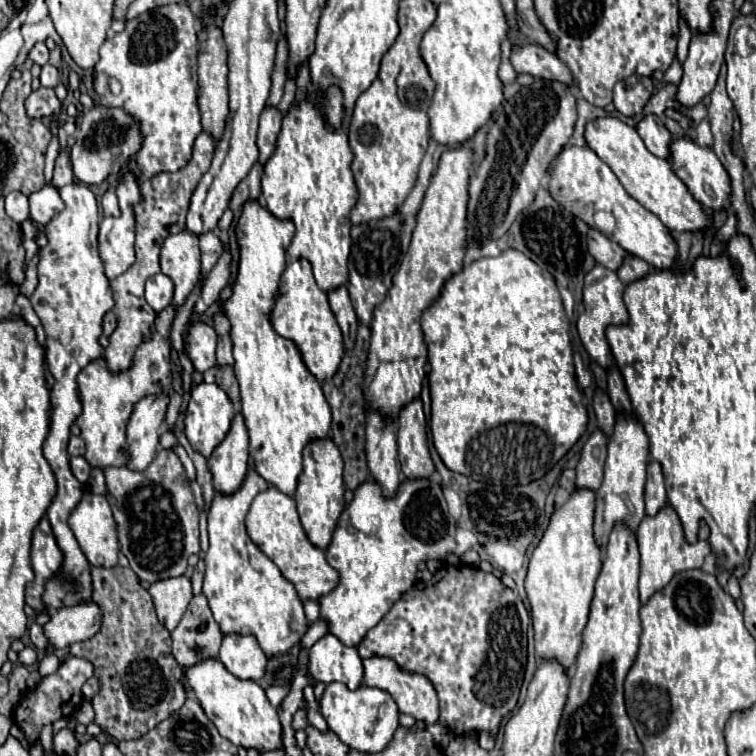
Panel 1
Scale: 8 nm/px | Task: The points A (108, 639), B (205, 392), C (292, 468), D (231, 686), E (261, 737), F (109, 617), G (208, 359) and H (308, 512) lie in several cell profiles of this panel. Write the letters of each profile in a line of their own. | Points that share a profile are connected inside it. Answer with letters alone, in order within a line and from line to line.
A F
B
C
D E
G
H

